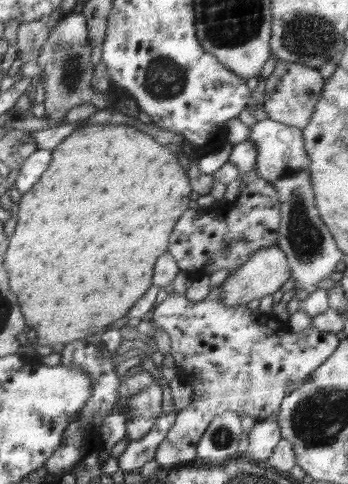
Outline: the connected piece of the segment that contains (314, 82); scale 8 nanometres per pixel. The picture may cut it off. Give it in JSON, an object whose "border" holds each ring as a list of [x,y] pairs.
{"border":[[[277,61],[273,72],[266,79],[263,105],[268,119],[299,128],[307,127],[311,122],[315,107],[324,91],[326,81],[317,68],[308,68],[303,64],[290,64]]]}

